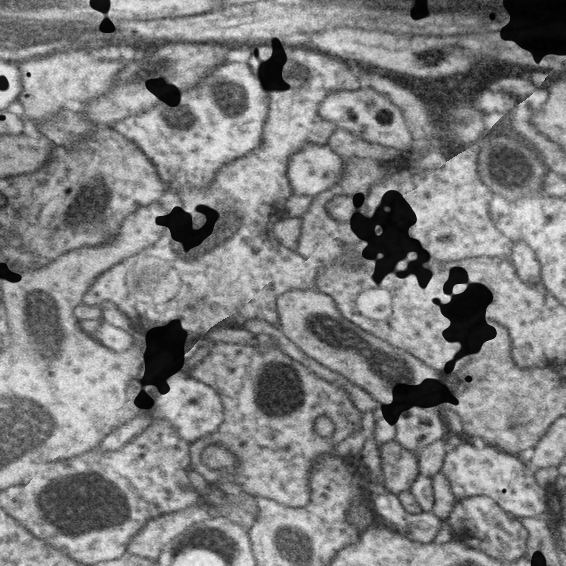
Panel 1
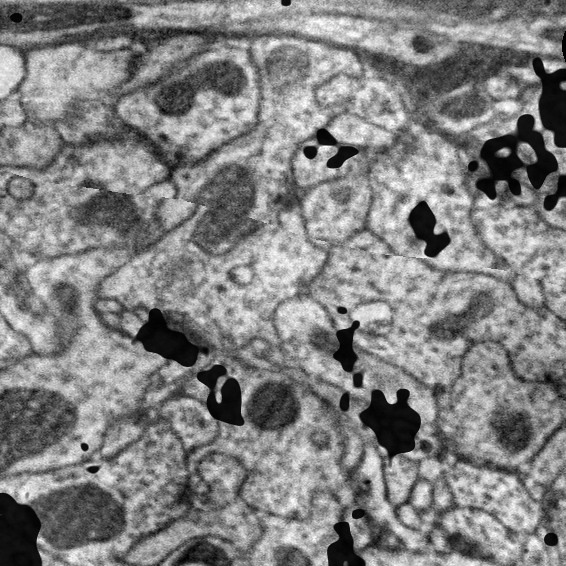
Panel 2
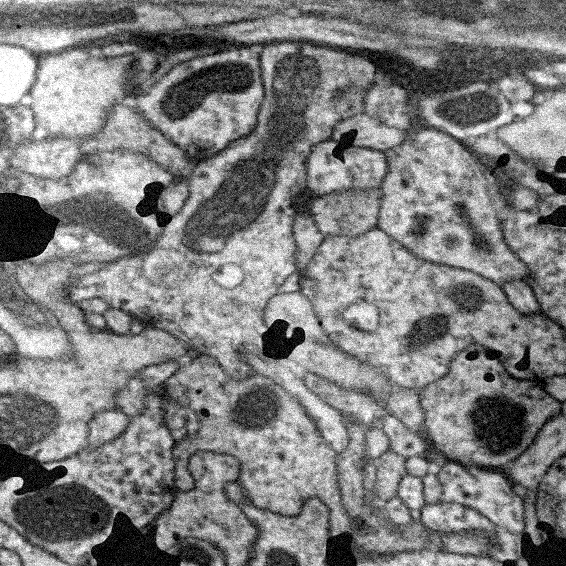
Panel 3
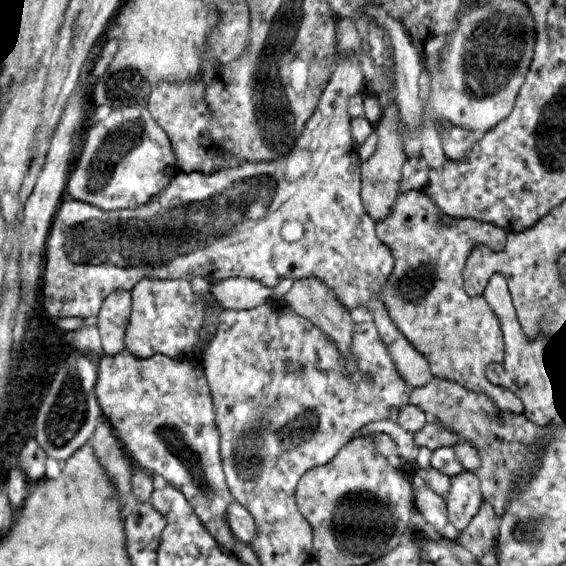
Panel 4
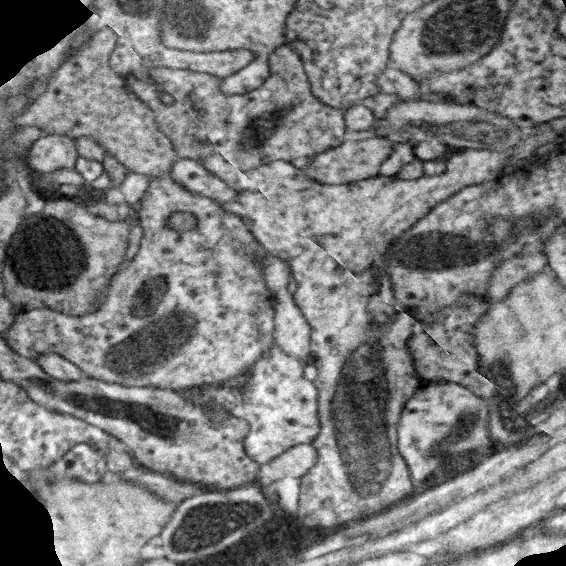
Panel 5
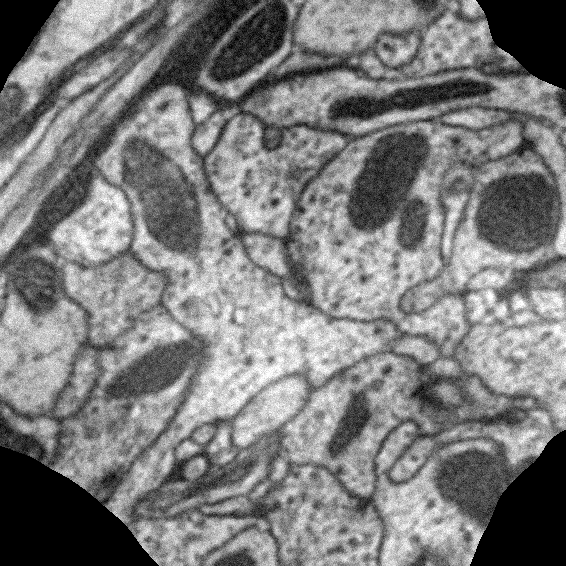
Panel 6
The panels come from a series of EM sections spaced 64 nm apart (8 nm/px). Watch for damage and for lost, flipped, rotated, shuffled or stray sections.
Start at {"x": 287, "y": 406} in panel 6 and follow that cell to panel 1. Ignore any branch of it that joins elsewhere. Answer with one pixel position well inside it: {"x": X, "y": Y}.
{"x": 55, "y": 393}

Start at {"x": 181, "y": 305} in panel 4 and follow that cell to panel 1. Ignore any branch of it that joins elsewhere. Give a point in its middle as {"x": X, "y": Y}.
{"x": 316, "y": 169}

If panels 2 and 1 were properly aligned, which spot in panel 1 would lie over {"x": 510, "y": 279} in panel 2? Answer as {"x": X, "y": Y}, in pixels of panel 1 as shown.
{"x": 511, "y": 265}

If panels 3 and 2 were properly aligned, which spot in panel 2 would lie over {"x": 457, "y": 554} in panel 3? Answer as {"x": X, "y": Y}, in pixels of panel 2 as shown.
{"x": 469, "y": 556}

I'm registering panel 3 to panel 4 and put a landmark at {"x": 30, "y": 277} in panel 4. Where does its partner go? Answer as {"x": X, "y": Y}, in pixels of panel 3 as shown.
{"x": 343, "y": 38}

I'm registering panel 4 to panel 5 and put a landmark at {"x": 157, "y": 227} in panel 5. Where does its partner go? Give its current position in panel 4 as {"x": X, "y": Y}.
{"x": 370, "y": 405}

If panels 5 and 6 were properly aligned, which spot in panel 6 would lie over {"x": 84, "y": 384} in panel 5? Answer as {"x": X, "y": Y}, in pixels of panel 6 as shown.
{"x": 431, "y": 110}

